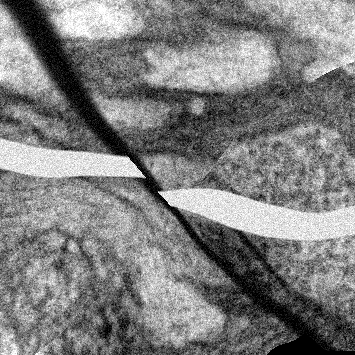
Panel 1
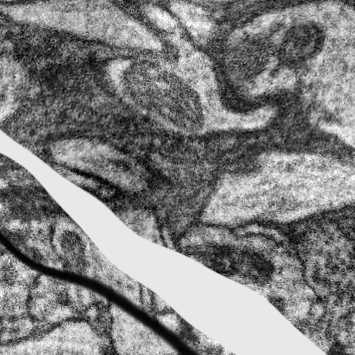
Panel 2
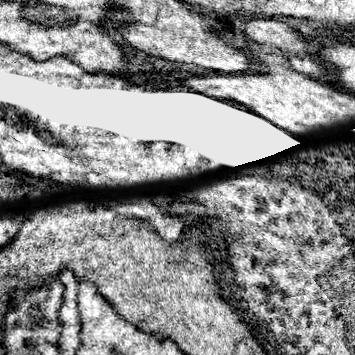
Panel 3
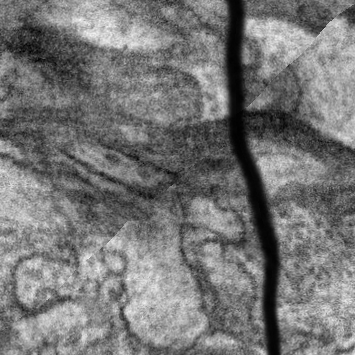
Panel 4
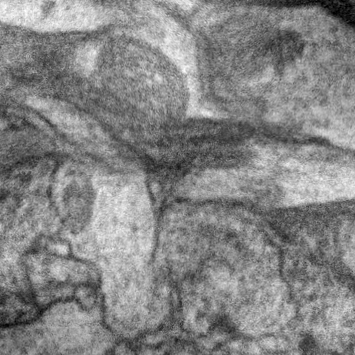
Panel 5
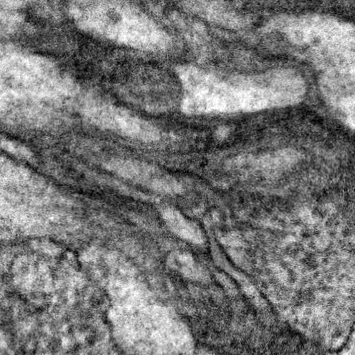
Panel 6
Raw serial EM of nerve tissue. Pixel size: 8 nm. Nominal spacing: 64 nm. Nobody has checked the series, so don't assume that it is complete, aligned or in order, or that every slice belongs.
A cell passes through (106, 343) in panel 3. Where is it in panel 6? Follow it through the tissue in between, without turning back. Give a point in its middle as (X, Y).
(144, 327)

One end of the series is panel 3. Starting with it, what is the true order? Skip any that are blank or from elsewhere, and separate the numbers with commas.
3, 1, 6, 4, 2, 5

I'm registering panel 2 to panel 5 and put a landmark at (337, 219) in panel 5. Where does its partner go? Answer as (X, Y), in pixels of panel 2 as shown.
(353, 226)

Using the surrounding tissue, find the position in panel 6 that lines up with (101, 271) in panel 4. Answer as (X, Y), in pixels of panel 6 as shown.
(79, 280)

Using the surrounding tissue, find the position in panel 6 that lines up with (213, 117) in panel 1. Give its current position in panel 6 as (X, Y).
(238, 143)

